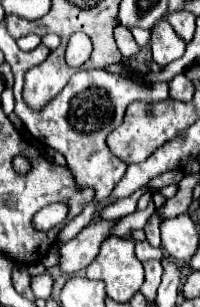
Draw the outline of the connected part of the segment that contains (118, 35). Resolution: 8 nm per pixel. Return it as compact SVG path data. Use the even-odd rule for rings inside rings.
M121 24L116 27L114 36L123 57L132 57L139 52L141 47L136 43L131 32Z

